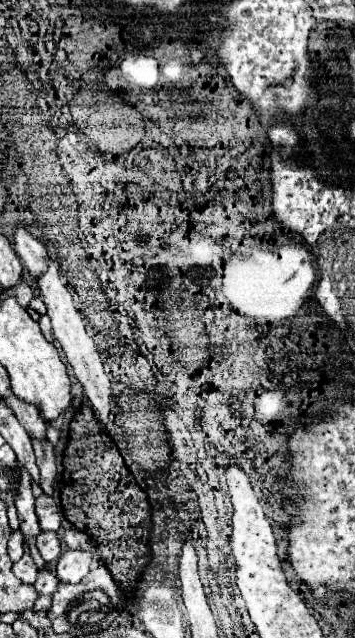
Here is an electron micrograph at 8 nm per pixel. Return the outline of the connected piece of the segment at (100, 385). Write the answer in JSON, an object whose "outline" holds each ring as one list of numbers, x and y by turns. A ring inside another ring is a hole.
{"outline":[[50,262,46,274,40,276,38,280,38,288,42,292,42,300,48,308,48,316,52,320,52,332,54,332,54,338,60,342,64,354,66,354,66,360,68,364,72,366,74,370,74,376,78,378,78,382,82,384,84,388,84,394,90,402,90,406,96,410,96,416,102,424,108,422,108,416,110,416,110,402,112,402,112,384,108,380,108,374,104,372,104,366,102,366,102,354,98,350,98,346,94,344,94,340,88,336,86,332,86,324,84,320,80,318,80,312,74,308,74,302,72,302,72,296,66,288,66,284,62,284,62,278,60,278,60,272,58,272,58,266,54,262]]}

